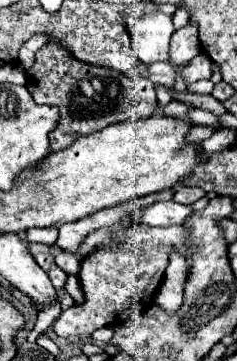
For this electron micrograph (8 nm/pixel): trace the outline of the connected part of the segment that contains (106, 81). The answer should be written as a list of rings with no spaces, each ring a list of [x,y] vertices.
[[[49,41],[35,53],[35,63],[25,71],[27,89],[37,103],[59,107],[59,123],[49,133],[51,151],[59,151],[73,143],[75,135],[89,135],[101,127],[119,121],[147,119],[157,109],[155,87],[145,77],[131,77],[109,67],[93,67],[75,59],[65,47]]]

